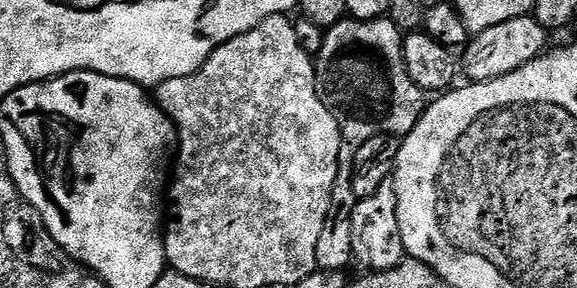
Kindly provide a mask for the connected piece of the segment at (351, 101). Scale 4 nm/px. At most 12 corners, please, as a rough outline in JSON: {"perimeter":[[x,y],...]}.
{"perimeter":[[349,16],[314,75],[342,127],[338,179],[316,243],[322,272],[351,265],[354,157],[380,126],[409,134],[424,91],[403,31]]}

